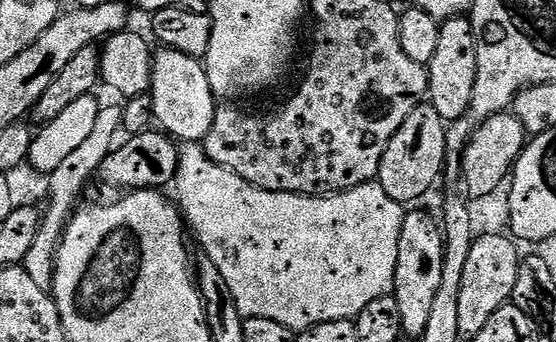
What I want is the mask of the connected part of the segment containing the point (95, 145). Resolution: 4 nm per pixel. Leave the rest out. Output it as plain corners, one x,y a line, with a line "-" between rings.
105,105
95,119
94,130
91,131
90,138
79,147
78,150
70,154
70,157
55,169
47,179
47,200
42,214
41,225
37,229
35,242
31,245
31,250
27,253
27,259
23,262
31,279
39,287
48,292
53,285
54,259
58,246
61,244
61,237
69,225
70,219
76,212
81,199
79,199
83,189
95,177
100,170
103,159
111,153
115,147
115,139
119,127
123,121
123,111
115,105

